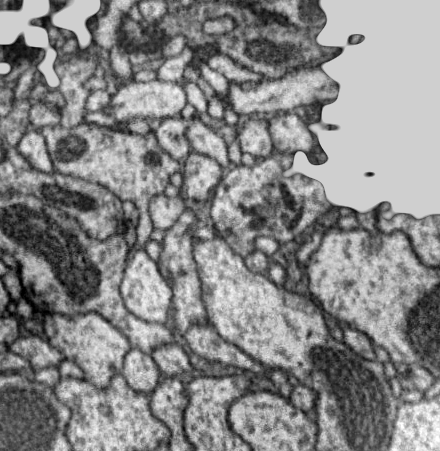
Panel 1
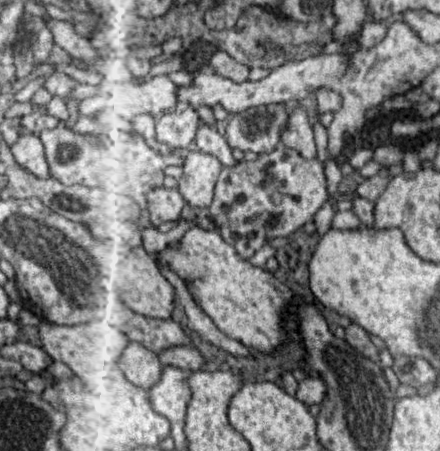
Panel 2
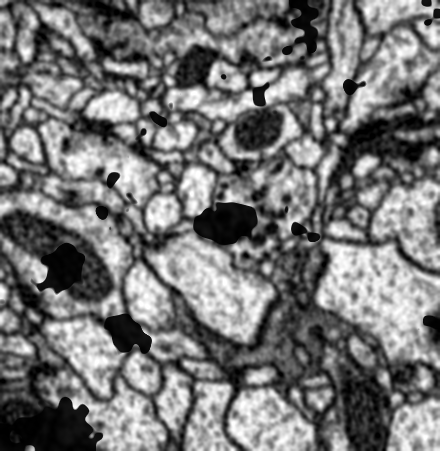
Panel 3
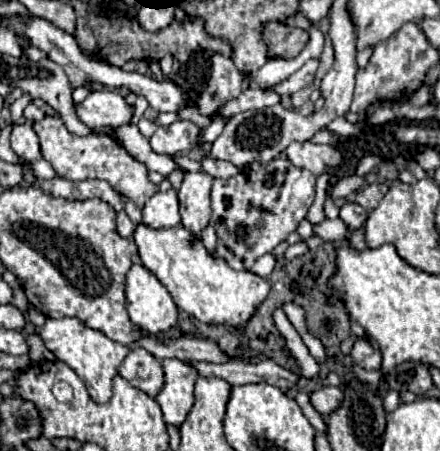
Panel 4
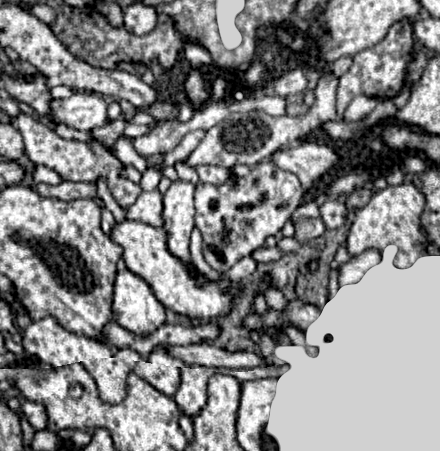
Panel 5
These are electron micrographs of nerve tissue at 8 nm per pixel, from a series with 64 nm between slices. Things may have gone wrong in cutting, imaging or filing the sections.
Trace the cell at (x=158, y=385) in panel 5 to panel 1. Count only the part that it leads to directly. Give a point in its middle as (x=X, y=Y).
(x=143, y=375)

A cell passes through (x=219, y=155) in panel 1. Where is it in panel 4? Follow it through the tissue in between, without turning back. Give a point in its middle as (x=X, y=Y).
(x=216, y=168)

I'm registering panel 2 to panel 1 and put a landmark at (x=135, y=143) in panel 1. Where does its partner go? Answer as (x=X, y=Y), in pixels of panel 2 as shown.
(x=132, y=136)

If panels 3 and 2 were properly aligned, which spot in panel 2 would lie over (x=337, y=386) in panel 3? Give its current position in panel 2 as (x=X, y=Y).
(x=338, y=379)

